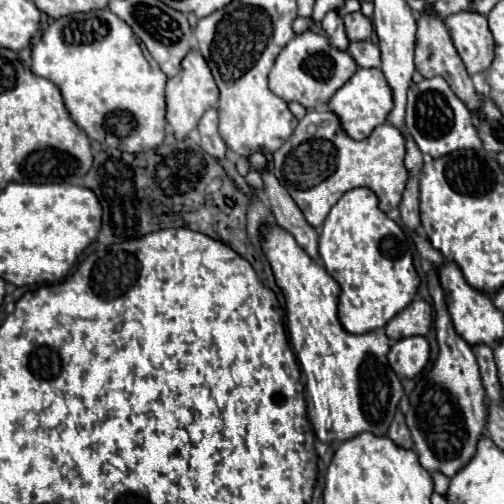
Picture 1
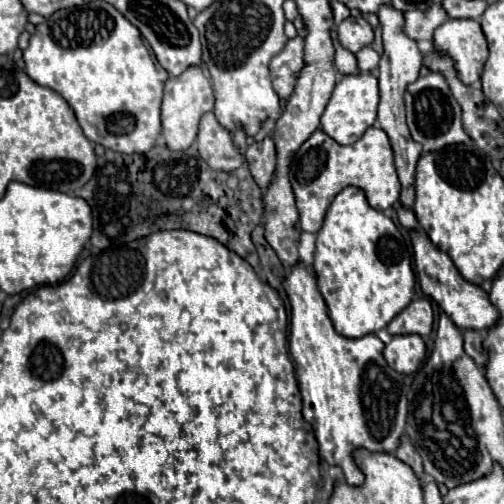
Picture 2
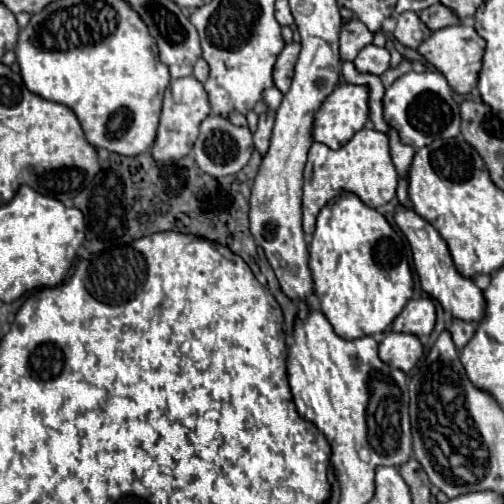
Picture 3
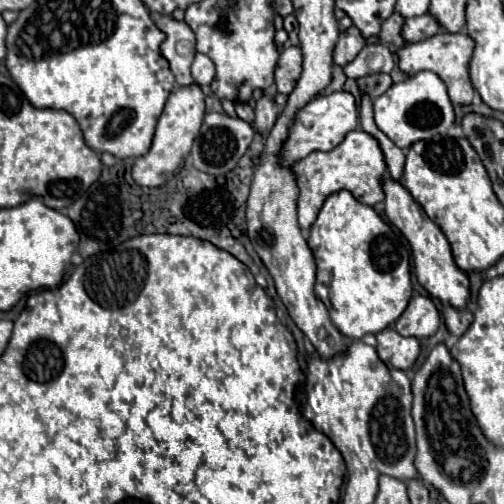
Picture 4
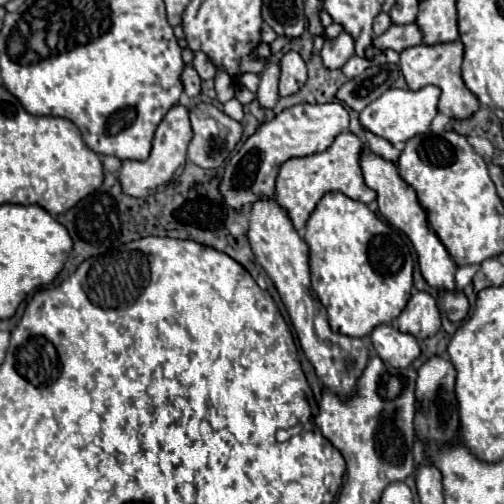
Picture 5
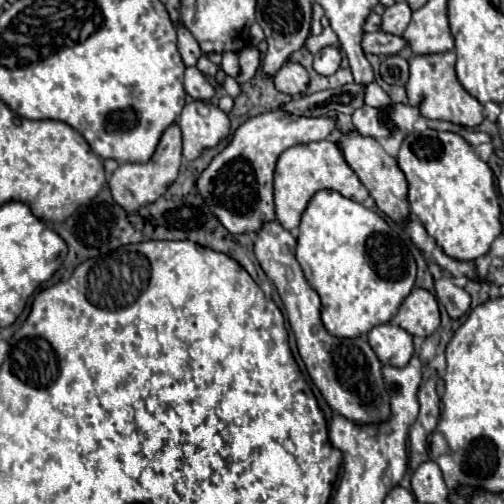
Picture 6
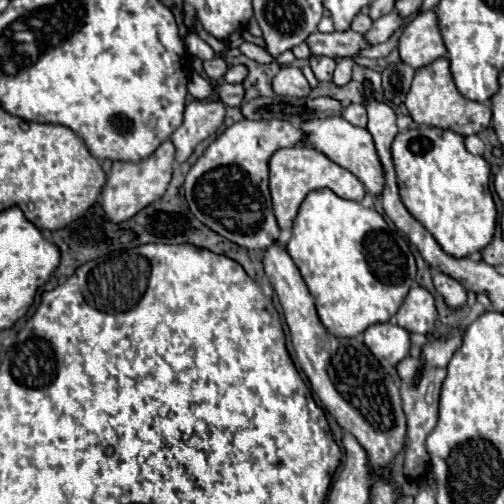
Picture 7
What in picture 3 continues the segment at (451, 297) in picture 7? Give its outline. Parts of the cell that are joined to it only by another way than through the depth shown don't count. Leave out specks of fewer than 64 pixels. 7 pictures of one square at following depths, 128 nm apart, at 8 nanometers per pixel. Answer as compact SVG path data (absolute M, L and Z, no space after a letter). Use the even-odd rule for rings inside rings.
M452 318L448 330L452 332L452 338L454 338L454 344L456 344L458 350L462 350L462 348L470 342L470 338L472 338L474 332L476 332L476 328L478 328L476 322L464 322L464 320Z

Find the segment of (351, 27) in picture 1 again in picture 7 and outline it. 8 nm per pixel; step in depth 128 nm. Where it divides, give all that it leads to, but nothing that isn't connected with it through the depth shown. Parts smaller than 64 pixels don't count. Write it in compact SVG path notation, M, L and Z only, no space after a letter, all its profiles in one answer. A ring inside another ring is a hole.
M312 56L310 68L312 68L314 76L318 78L318 82L330 82L334 68L336 68L336 60L328 58L328 56Z

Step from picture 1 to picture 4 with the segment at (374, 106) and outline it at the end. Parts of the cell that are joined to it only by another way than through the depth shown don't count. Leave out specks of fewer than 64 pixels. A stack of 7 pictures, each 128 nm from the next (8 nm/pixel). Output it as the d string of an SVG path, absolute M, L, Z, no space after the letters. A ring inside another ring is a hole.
M334 92L326 96L314 98L310 104L306 104L298 116L294 126L290 128L288 140L282 144L282 164L290 166L302 158L306 158L314 150L332 150L336 148L344 136L358 126L358 108L356 100L350 92Z

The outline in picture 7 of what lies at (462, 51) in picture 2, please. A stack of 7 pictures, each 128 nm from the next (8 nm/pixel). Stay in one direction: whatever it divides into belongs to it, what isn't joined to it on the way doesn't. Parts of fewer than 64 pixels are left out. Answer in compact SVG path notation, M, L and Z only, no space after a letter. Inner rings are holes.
M438 58L438 60L416 70L414 80L412 80L412 88L410 88L404 104L416 124L446 128L446 130L452 130L462 136L482 132L490 124L490 118L492 118L490 106L480 104L480 102L472 102L458 92L456 84L452 80L452 74L450 74L450 60L448 58Z

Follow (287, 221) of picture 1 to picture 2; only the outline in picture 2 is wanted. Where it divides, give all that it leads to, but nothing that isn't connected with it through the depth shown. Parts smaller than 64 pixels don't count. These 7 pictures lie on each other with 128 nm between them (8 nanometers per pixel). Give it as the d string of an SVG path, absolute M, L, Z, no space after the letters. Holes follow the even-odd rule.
M266 136L260 144L252 144L246 150L246 162L258 186L266 190L276 172L276 146L270 136Z

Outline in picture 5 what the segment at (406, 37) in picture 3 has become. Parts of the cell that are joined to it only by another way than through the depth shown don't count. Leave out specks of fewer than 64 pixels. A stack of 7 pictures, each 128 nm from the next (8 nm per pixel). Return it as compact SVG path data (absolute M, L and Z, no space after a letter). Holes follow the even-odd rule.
M382 12L376 20L374 20L374 34L376 36L380 36L380 34L384 34L388 28L392 26L392 20L390 20L390 14L386 14L386 12Z

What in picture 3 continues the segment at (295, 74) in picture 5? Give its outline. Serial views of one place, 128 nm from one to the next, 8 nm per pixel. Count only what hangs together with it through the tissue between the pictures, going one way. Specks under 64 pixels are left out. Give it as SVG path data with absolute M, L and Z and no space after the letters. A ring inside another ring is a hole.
M292 42L292 44L284 46L284 50L280 52L280 56L276 60L276 66L274 66L274 84L276 84L276 88L282 94L286 94L288 88L290 88L298 54L300 54L300 44Z

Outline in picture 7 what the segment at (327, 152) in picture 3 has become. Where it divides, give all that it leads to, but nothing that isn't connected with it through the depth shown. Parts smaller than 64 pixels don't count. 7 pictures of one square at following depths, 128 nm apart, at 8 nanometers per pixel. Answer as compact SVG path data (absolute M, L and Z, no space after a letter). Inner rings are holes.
M296 144L292 148L280 148L278 152L274 152L274 156L270 158L270 192L274 202L274 214L282 230L292 228L302 200L306 198L308 192L318 188L330 188L340 198L356 200L356 202L360 202L366 194L364 184L352 172L338 166L336 162L332 162L328 156L324 156L320 150L312 146Z

